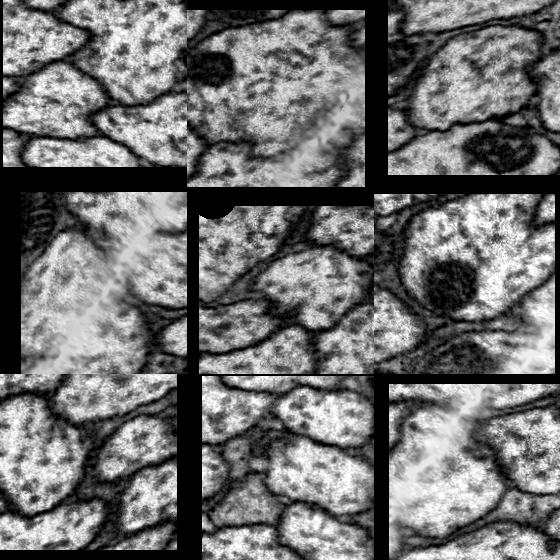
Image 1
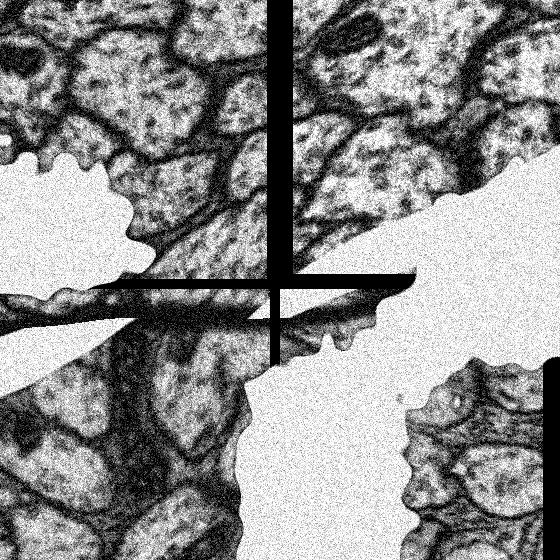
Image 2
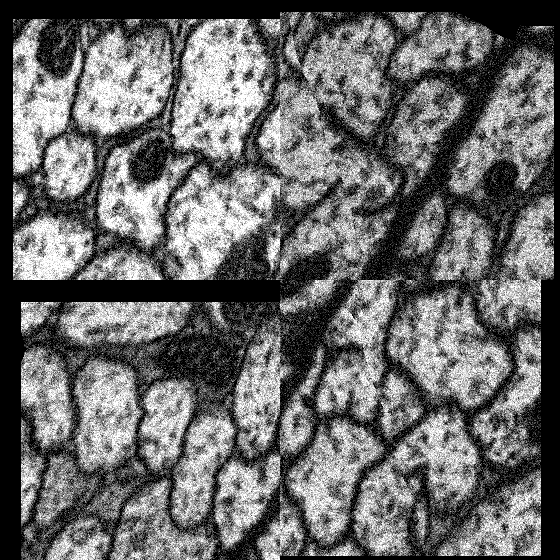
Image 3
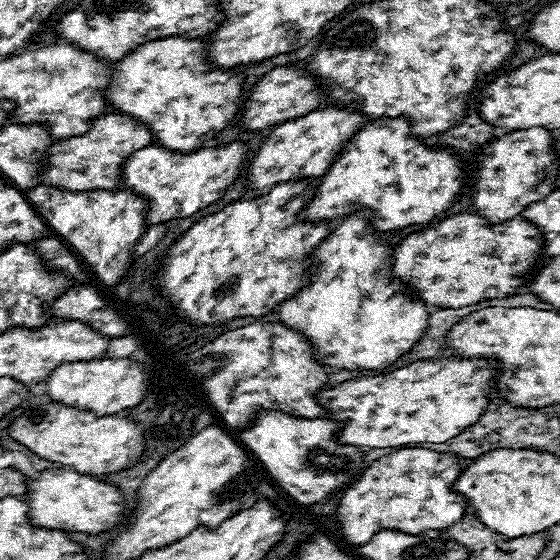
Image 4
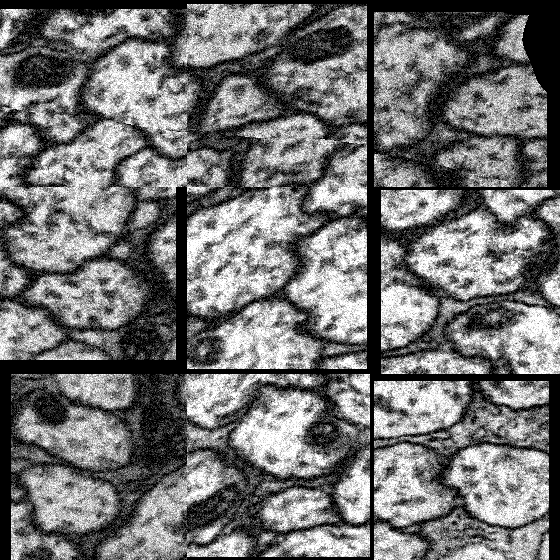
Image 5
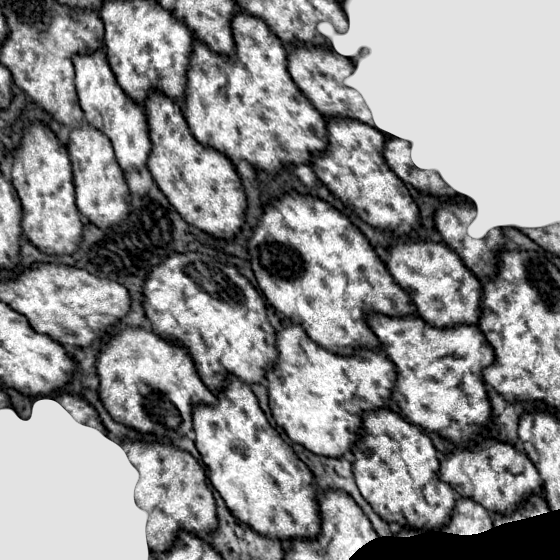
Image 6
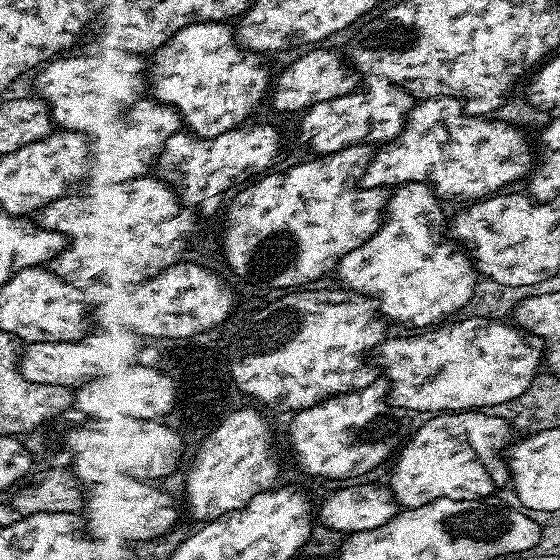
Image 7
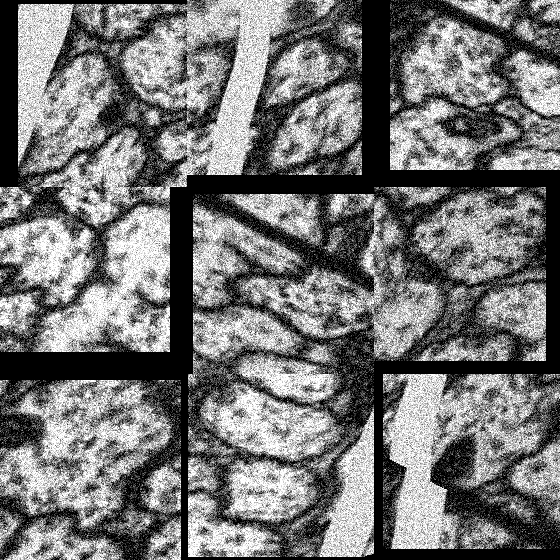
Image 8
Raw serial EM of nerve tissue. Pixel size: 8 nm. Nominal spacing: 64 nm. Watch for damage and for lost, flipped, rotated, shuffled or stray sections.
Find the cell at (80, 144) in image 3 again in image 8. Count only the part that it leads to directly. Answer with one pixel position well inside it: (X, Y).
(186, 138)

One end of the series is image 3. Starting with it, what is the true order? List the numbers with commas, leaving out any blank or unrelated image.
3, 1, 7, 6, 8, 4, 2, 5

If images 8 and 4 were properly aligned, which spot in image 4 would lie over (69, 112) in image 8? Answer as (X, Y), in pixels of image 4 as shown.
(199, 481)

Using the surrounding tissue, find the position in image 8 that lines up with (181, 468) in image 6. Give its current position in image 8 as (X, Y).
(454, 33)

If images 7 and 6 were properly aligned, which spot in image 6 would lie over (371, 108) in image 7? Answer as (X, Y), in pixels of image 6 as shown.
(456, 296)

